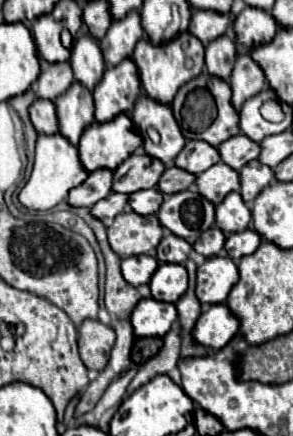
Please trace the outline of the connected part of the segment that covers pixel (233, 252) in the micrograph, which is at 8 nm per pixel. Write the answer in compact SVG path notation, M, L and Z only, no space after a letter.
M246 229L240 233L230 233L230 237L224 243L224 249L232 259L240 259L244 255L252 255L258 249L260 241L260 233L256 233L254 229Z

